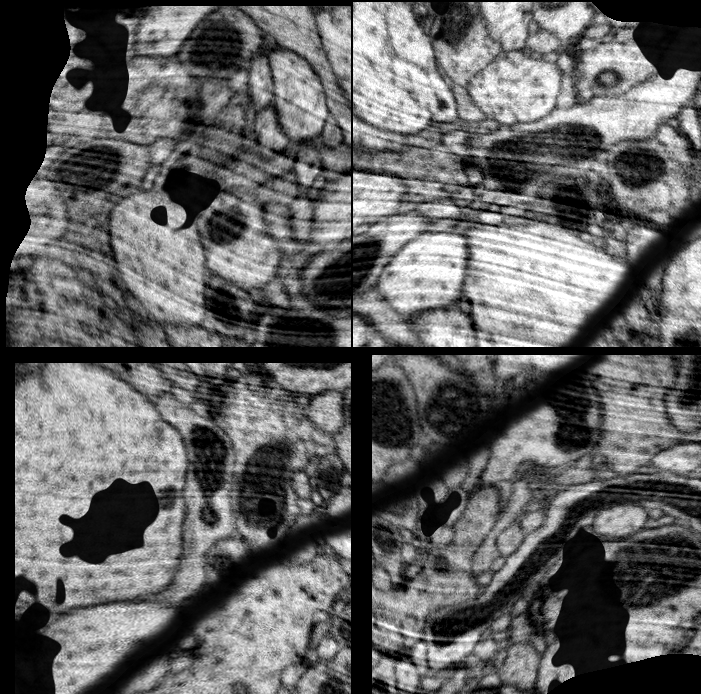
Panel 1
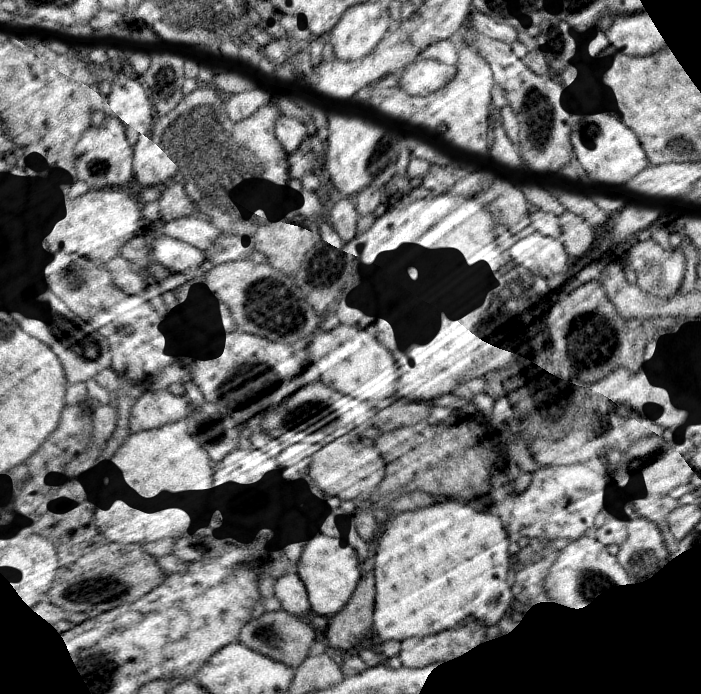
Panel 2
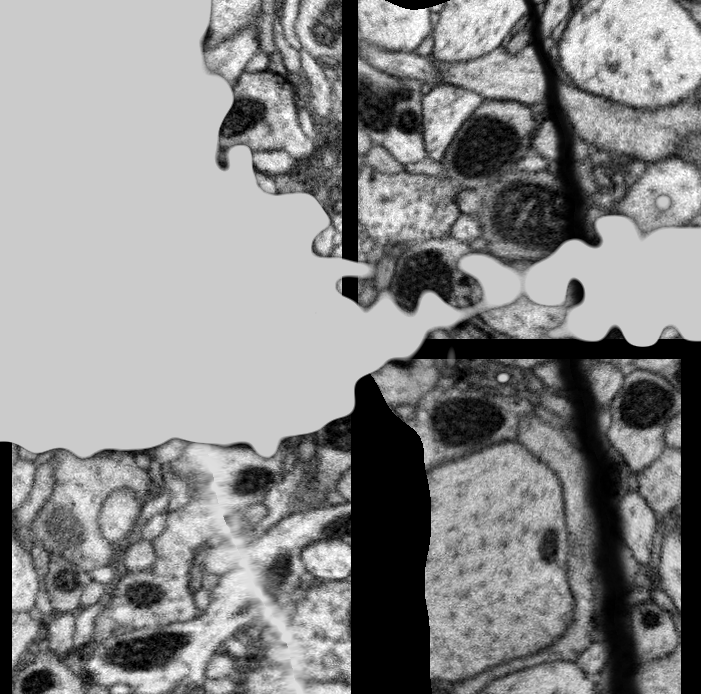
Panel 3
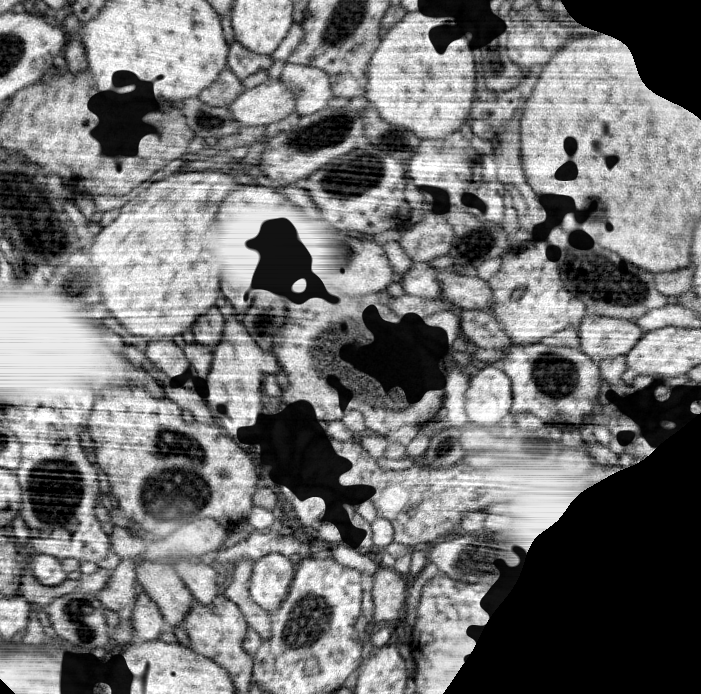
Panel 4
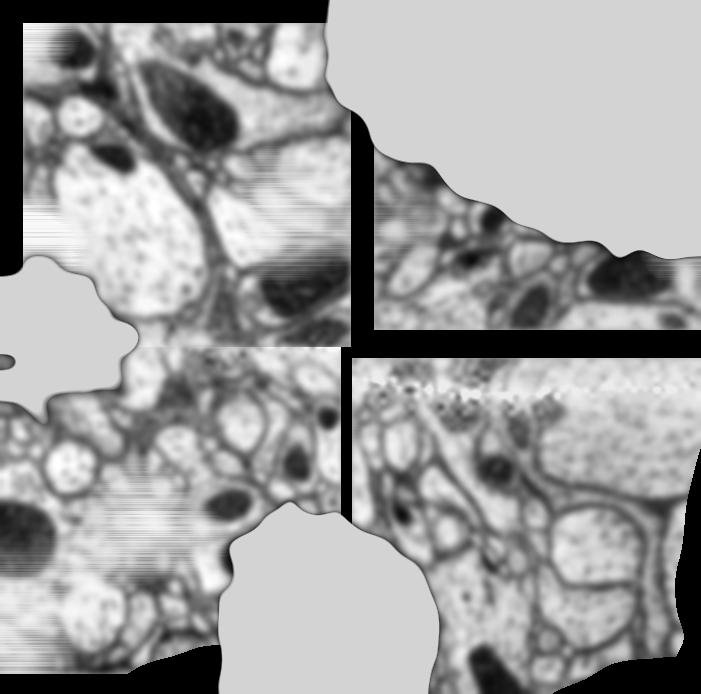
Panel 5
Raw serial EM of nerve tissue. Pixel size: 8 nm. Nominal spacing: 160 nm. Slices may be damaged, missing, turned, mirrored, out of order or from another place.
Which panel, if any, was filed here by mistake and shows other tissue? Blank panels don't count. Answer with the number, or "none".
none

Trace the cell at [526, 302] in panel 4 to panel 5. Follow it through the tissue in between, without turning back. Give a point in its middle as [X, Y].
[400, 442]

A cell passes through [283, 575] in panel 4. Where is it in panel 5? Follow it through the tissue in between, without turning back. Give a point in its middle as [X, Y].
[71, 469]

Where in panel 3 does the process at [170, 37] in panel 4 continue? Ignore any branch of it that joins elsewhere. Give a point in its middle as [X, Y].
[626, 39]

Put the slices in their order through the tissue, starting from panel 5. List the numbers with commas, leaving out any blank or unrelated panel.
5, 3, 1, 2, 4

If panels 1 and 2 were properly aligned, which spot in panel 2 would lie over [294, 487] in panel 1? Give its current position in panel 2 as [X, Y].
[124, 277]

